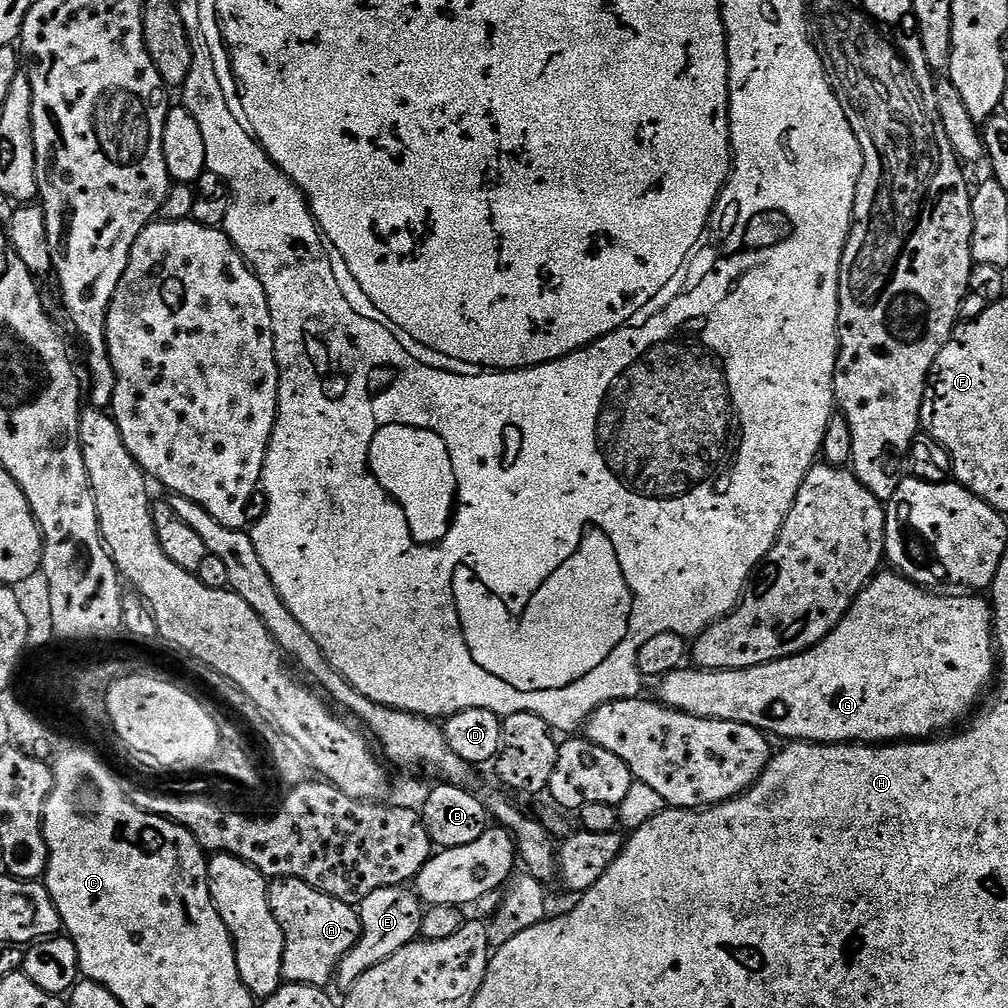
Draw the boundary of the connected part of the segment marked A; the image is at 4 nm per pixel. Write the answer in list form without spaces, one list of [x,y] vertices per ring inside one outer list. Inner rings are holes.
[[[298,878],[271,881],[268,886],[268,901],[284,935],[284,980],[290,984],[305,984],[315,988],[331,985],[336,967],[360,940],[359,911],[346,902],[338,902],[338,898],[330,898],[330,894],[314,890],[314,886]]]

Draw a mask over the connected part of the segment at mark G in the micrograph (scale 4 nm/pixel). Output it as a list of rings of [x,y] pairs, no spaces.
[[[895,570],[881,571],[879,574],[873,576],[870,583],[867,584],[867,586],[865,586],[861,592],[859,592],[859,594],[856,596],[855,602],[848,608],[848,613],[846,613],[845,616],[843,616],[843,618],[838,622],[838,626],[834,626],[834,630],[830,630],[830,634],[826,634],[826,638],[822,638],[822,642],[818,642],[816,645],[814,645],[814,647],[807,648],[805,652],[800,652],[796,656],[787,656],[786,658],[782,658],[781,660],[775,660],[774,662],[770,662],[769,664],[754,666],[753,668],[735,668],[734,670],[718,670],[717,672],[712,672],[711,670],[709,670],[709,668],[698,668],[695,666],[685,666],[679,668],[678,670],[674,670],[670,674],[659,677],[659,703],[667,704],[668,707],[673,708],[674,710],[685,712],[686,714],[697,716],[698,718],[710,718],[711,720],[721,720],[722,722],[738,722],[739,724],[745,724],[746,726],[754,726],[755,728],[763,730],[765,733],[771,734],[773,737],[775,737],[774,735],[781,736],[781,738],[784,739],[784,742],[807,742],[809,744],[886,744],[889,742],[903,742],[906,740],[926,740],[935,737],[937,734],[947,733],[949,730],[963,725],[965,721],[967,721],[969,717],[971,717],[973,713],[977,711],[978,705],[985,699],[986,693],[989,691],[989,689],[993,687],[994,677],[998,672],[998,656],[994,651],[994,617],[992,614],[991,603],[989,603],[989,601],[985,599],[985,597],[983,600],[983,598],[980,597],[983,595],[980,594],[956,594],[960,596],[939,596],[940,594],[941,593],[939,591],[929,590],[927,587],[912,583],[911,580],[907,580],[906,577],[901,576],[900,573]]]

